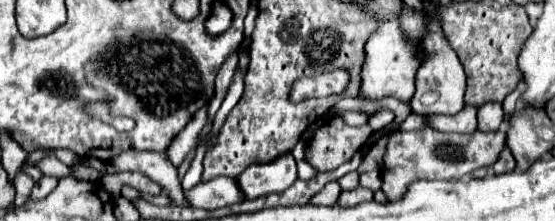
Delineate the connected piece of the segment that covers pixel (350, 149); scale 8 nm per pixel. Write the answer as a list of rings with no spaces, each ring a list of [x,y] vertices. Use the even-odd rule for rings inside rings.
[[[331,119],[319,127],[315,137],[309,141],[309,163],[319,171],[333,171],[345,161],[349,161],[363,143],[372,135],[371,127],[345,125],[342,119]]]

